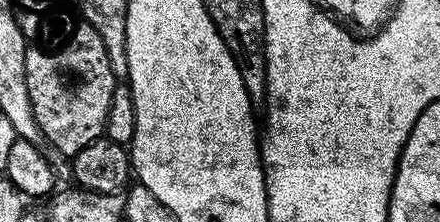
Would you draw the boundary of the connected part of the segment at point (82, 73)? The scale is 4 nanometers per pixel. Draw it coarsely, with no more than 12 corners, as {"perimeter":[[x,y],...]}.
{"perimeter":[[92,26],[27,48],[40,131],[73,155],[106,131],[116,78]]}

